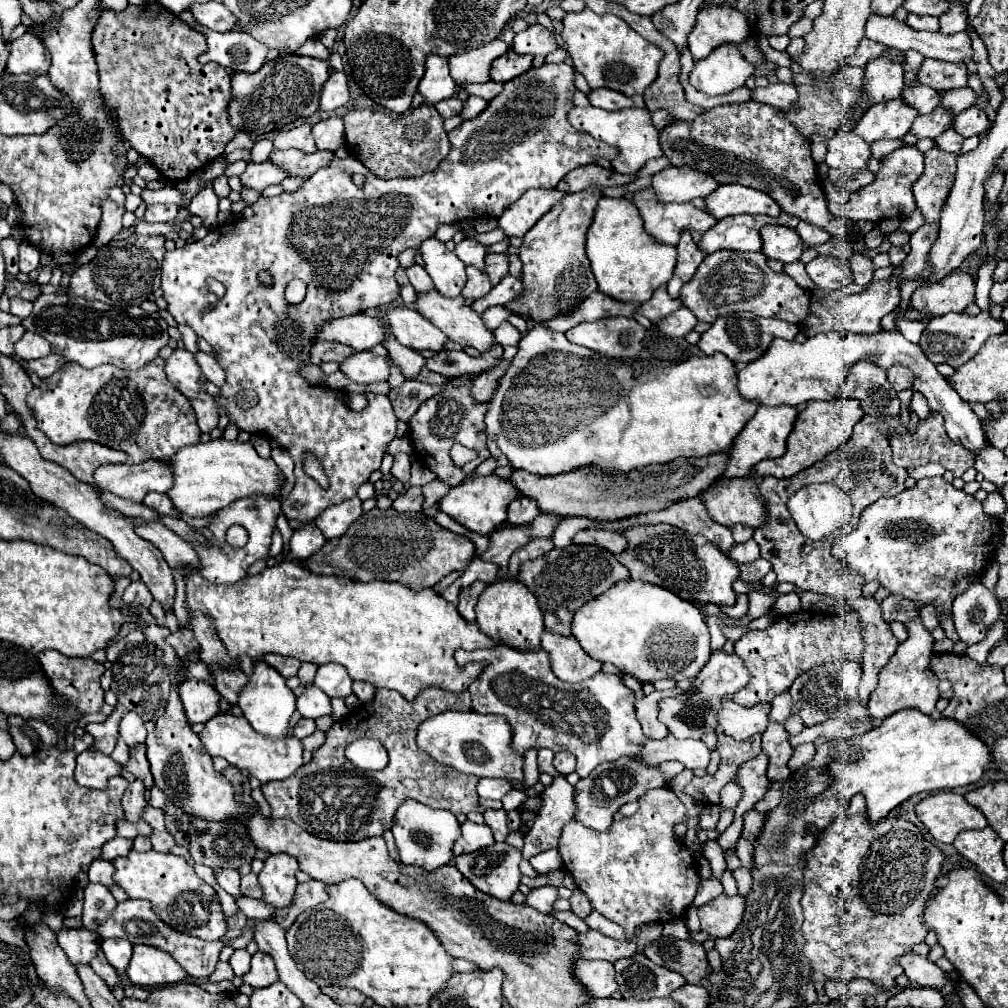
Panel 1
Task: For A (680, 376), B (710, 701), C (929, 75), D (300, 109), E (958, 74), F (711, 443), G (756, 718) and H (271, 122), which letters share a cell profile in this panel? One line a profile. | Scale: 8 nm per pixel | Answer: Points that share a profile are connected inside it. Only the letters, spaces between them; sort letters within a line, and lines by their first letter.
A F
B
C E
D H
G

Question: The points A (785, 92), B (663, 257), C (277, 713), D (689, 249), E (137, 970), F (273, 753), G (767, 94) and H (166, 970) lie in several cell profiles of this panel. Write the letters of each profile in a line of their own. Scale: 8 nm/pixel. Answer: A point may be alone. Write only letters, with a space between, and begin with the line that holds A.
A G
B
C
D
E H
F

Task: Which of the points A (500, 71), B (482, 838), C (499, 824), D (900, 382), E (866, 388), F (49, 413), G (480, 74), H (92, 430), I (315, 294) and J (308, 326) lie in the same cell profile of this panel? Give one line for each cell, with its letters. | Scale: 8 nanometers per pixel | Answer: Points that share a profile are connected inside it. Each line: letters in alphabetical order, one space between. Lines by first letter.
A
B
C
D
E
F H
G
I J

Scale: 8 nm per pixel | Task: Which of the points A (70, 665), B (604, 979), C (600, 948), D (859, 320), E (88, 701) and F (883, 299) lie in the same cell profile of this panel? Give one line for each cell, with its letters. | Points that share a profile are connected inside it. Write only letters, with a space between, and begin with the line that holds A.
A E
B
C
D F

